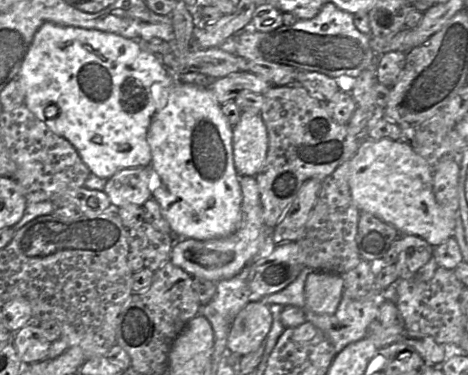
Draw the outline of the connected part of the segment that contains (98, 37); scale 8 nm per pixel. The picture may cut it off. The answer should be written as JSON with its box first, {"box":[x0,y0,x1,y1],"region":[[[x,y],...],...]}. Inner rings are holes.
{"box":[16,22,176,180],"region":[[[46,22],[35,33],[16,79],[23,87],[24,104],[26,107],[38,119],[43,121],[53,133],[66,139],[75,148],[81,160],[92,174],[107,180],[115,173],[125,168],[150,167],[151,149],[147,142],[148,128],[153,116],[165,107],[168,94],[176,82],[176,77],[166,70],[155,55],[142,50],[135,40],[110,32],[61,26],[52,22]],[[50,104],[55,104],[58,107],[58,115],[55,118],[46,117],[45,109]]]}

